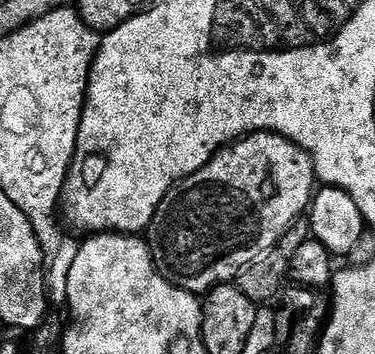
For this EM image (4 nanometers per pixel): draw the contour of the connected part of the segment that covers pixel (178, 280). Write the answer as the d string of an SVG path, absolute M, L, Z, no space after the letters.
M254 132L224 148L217 155L199 169L191 174L186 180L180 180L171 191L163 198L155 218L150 222L147 229L147 243L153 251L153 259L156 260L158 268L168 280L173 281L178 288L186 288L194 294L208 293L209 289L216 284L228 284L236 281L237 275L251 262L255 262L260 256L270 252L279 242L279 238L296 220L306 215L307 209L315 195L315 177L313 175L313 159L305 153L300 146L293 144L287 138L278 136L275 132Z

